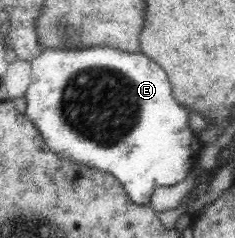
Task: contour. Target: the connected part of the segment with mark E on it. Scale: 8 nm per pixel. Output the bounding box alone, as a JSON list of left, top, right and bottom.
[26,45,203,205]

